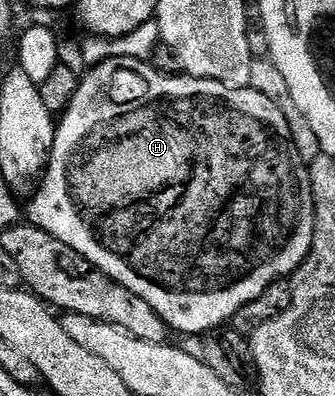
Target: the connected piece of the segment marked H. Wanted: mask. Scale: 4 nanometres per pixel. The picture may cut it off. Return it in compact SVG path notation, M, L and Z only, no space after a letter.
M112 57L90 67L85 73L80 77L75 98L71 98L56 121L57 133L49 151L49 163L39 180L41 189L32 193L33 205L29 208L28 219L34 228L41 228L59 238L59 242L83 254L83 258L87 258L87 262L94 264L103 274L127 286L131 294L139 294L139 298L148 302L151 310L155 310L155 314L159 314L159 318L163 318L174 333L212 332L214 328L232 321L233 315L247 306L247 302L259 298L267 286L276 280L292 277L313 245L315 206L309 165L299 150L295 150L287 118L283 118L283 110L279 110L271 98L250 87L228 88L214 80L200 80L184 74L166 75L151 63L135 57Z

